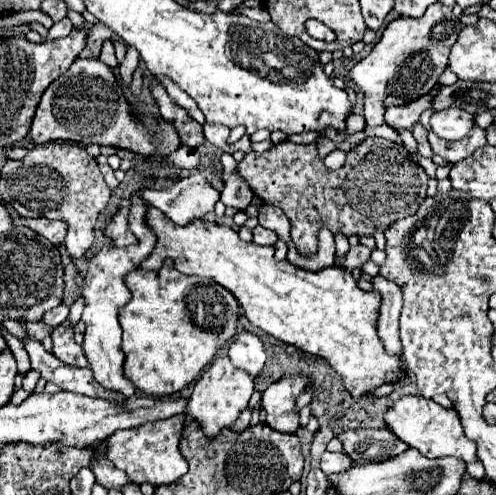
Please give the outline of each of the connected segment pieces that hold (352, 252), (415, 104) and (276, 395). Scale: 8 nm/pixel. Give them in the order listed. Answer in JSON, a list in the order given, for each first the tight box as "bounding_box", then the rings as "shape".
[{"bounding_box":[336,245,370,269],"shape":[[[354,245],[348,249],[348,253],[344,257],[336,255],[336,265],[344,267],[344,269],[360,269],[368,259],[370,259],[370,249],[364,245]]]},{"bounding_box":[386,85,440,129],"shape":[[[436,85],[430,93],[418,97],[416,101],[410,101],[402,107],[388,107],[386,109],[386,123],[390,127],[412,129],[412,125],[420,119],[420,113],[432,105],[432,99],[438,95],[438,91],[440,91],[440,85]]]},{"bounding_box":[260,375,308,433],"shape":[[[300,375],[296,377],[282,377],[278,383],[272,383],[260,399],[260,407],[266,413],[266,425],[270,425],[272,429],[280,431],[280,433],[294,433],[298,429],[298,413],[294,413],[294,401],[296,397],[306,389],[308,381]]]}]

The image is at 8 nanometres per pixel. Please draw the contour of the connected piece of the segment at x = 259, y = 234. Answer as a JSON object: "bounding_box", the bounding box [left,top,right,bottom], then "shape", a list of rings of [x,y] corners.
{"bounding_box":[254,225,278,245],"shape":[[[258,225],[254,229],[254,243],[256,245],[274,245],[276,241],[278,241],[278,235],[274,231],[268,231],[262,225]]]}

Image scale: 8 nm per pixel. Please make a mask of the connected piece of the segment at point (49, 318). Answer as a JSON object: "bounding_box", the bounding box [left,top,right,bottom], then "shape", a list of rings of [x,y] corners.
{"bounding_box":[42,304,69,328],"shape":[[[60,304],[54,309],[47,311],[43,315],[42,320],[48,326],[55,328],[64,322],[64,319],[66,319],[66,317],[68,316],[68,313],[69,313],[69,308],[63,304]]]}

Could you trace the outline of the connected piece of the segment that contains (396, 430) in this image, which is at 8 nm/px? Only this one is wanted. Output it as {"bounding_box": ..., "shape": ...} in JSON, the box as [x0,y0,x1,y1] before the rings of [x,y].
{"bounding_box":[384,397,478,463],"shape":[[[400,397],[386,413],[384,413],[386,427],[408,447],[418,449],[424,457],[436,459],[436,457],[458,457],[466,463],[472,463],[478,459],[476,455],[476,443],[464,437],[464,429],[460,425],[460,419],[456,417],[454,409],[444,409],[432,399],[426,397]]]}

